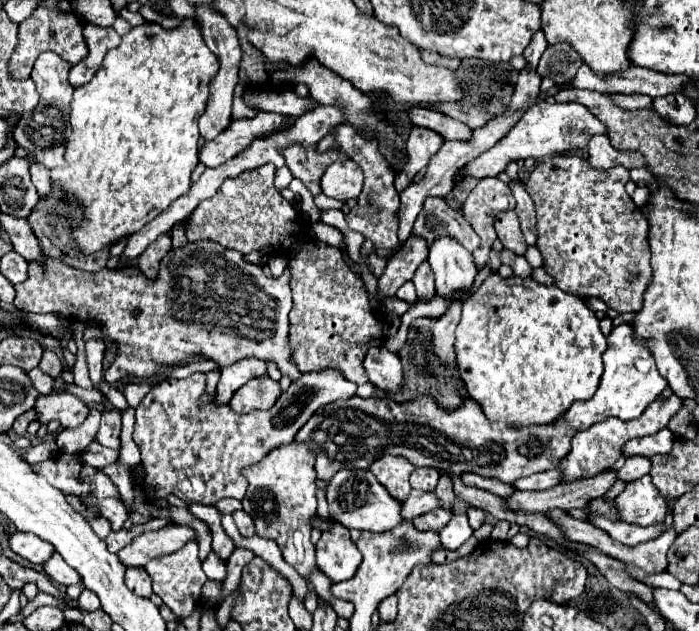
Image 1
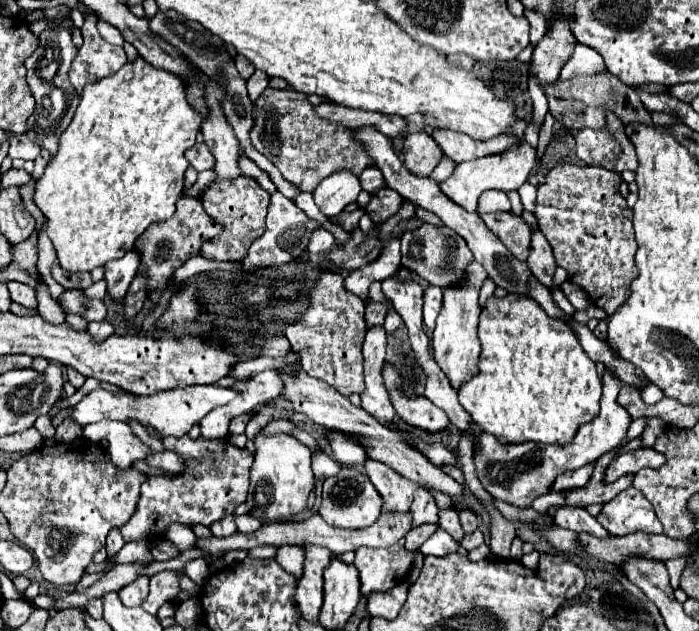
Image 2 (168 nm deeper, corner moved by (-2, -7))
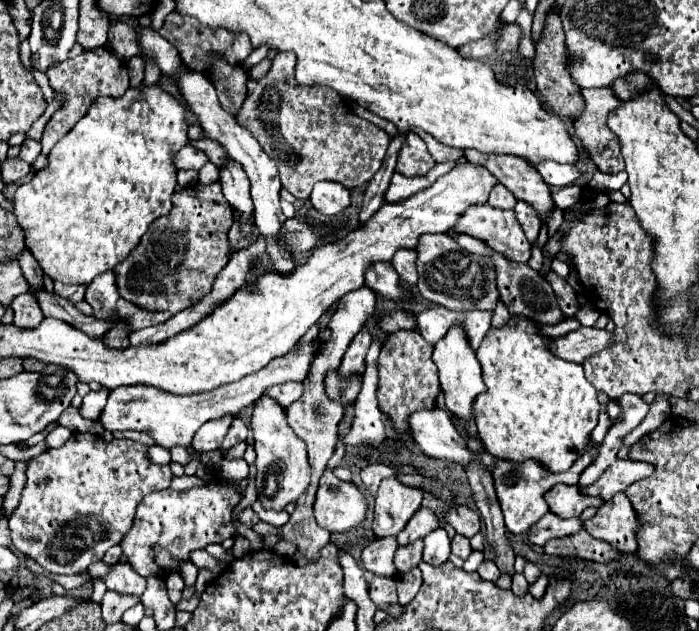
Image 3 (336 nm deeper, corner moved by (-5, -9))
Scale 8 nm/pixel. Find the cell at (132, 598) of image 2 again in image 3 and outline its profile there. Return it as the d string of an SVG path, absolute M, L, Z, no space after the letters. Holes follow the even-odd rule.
M127 562L111 566L111 570L101 580L105 582L107 590L133 594L133 596L141 596L145 592L145 578L139 576Z

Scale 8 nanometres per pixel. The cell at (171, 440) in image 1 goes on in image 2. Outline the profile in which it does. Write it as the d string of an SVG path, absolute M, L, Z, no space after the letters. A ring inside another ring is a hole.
M146 430L150 436L156 436L166 450L172 450L184 458L184 472L174 476L148 476L148 480L142 484L134 516L122 526L122 536L126 542L142 540L144 536L160 538L170 522L210 526L212 522L232 514L234 508L246 500L250 486L248 470L254 452L234 446L228 438L208 440L202 436L190 438L188 434L180 438L160 438L156 430Z

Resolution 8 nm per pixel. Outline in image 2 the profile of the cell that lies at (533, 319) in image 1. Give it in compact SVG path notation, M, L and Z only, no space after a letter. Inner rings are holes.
M492 294L480 314L478 338L482 342L478 372L460 386L458 396L460 404L482 432L500 438L500 442L512 444L530 440L540 444L566 444L574 438L582 422L588 422L598 414L602 382L598 378L596 364L580 346L572 326L562 318L548 316L530 296L516 298L516 294L506 294L498 298Z

